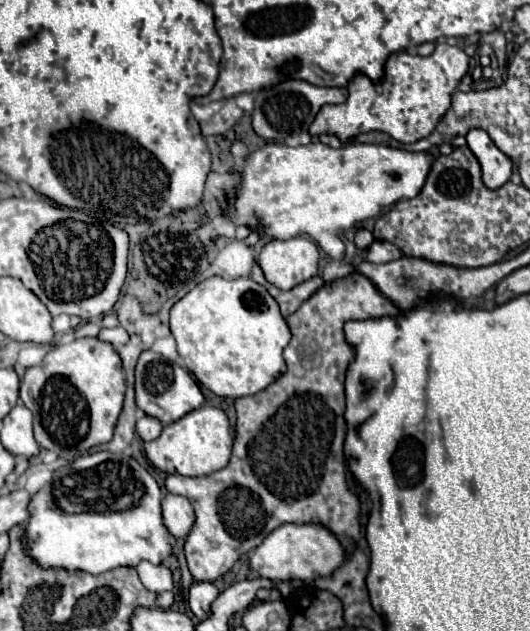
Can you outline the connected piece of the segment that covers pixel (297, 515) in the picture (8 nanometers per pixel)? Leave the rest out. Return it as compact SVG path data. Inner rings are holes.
M353 272L345 278L323 284L303 306L287 318L293 334L285 348L287 374L275 380L259 394L237 398L237 426L233 438L231 460L223 470L207 476L189 478L181 474L167 474L165 486L173 494L187 496L195 510L195 524L185 542L185 556L195 582L215 582L223 576L243 554L255 550L263 538L285 522L295 524L321 524L335 536L349 536L355 542L361 538L359 526L359 500L351 492L345 476L345 370L353 362L353 348L345 342L343 324L347 320L365 320L379 316L395 316L399 308L373 286L369 278Z

